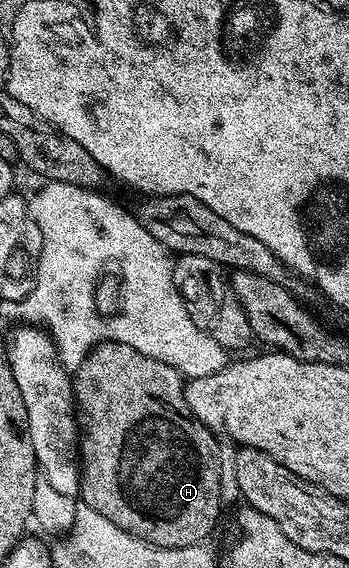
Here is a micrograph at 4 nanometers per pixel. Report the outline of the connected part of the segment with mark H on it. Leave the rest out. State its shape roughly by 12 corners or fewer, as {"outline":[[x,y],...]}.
{"outline":[[99,342],[73,371],[83,503],[148,546],[207,541],[213,430],[184,375]]}

